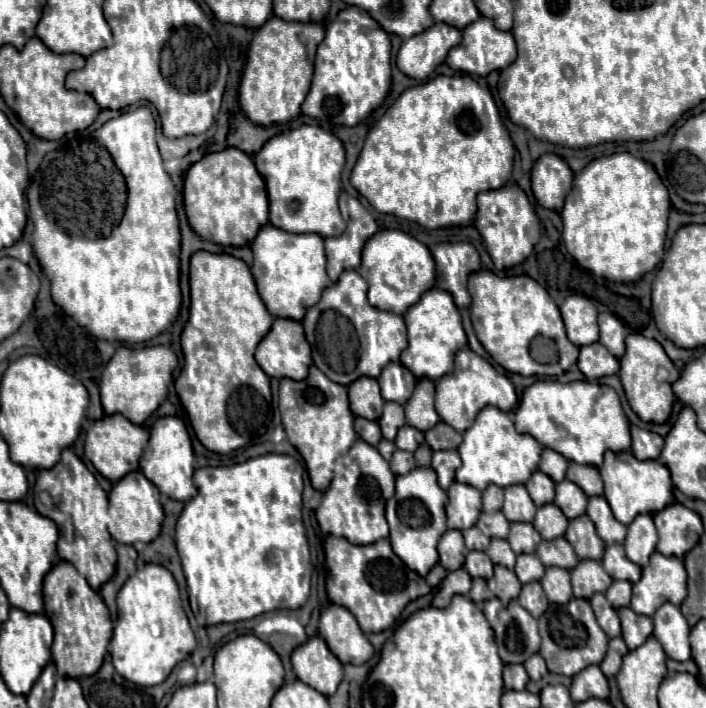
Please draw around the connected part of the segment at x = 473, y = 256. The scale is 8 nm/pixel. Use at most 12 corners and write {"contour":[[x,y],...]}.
{"contour":[[438,243],[436,287],[470,305],[468,273],[480,269],[470,243]]}

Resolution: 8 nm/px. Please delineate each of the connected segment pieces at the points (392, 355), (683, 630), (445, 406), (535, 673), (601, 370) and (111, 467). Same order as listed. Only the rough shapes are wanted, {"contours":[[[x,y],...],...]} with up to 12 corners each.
{"contours":[[[344,271],[316,311],[348,317],[360,337],[356,373],[378,377],[406,347],[401,315],[366,299],[366,281]],[[674,603],[652,615],[654,637],[674,661],[690,659],[690,627]],[[472,349],[436,381],[436,411],[464,433],[478,411],[518,403],[512,381]],[[538,653],[526,659],[524,667],[532,681],[548,673],[546,661]],[[600,343],[580,349],[578,367],[588,379],[616,375],[620,363]],[[122,415],[90,425],[84,453],[106,479],[138,469],[148,431]]]}

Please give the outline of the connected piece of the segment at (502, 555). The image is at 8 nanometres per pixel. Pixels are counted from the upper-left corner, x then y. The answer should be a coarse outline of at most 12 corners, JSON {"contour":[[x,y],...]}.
{"contour":[[492,539],[486,551],[496,565],[514,569],[516,553],[506,539]]}

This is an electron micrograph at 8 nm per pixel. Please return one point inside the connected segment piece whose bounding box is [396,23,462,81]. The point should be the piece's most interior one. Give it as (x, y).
(418, 57)

